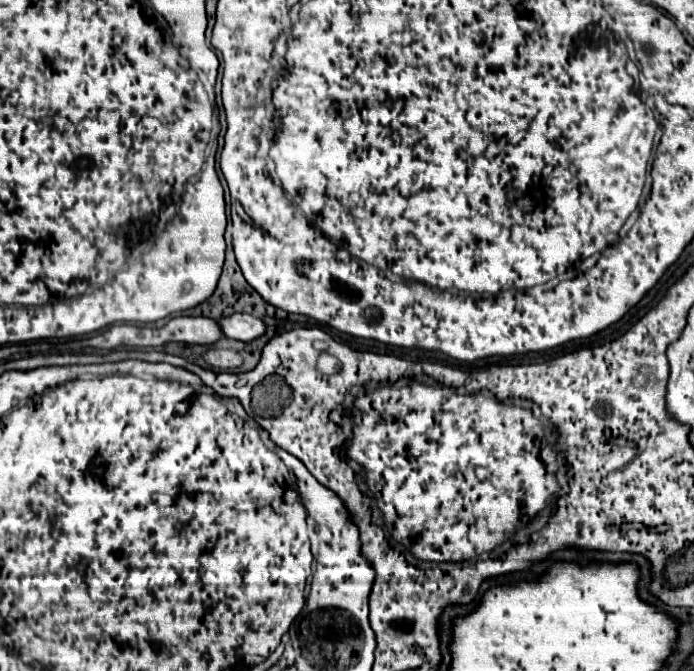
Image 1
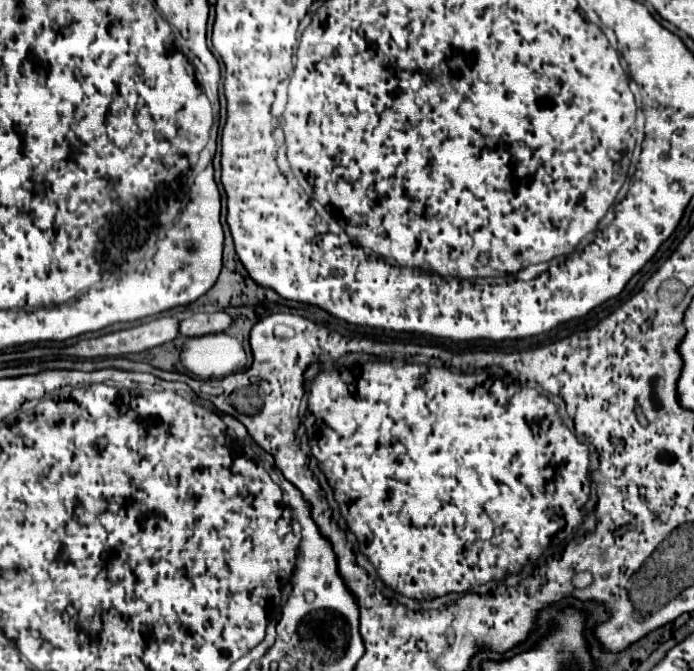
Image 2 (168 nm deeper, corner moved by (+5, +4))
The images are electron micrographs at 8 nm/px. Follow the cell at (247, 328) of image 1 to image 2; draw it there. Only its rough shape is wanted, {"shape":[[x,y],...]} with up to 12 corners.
{"shape":[[224,310],[182,320],[182,336],[226,332],[234,318]]}

